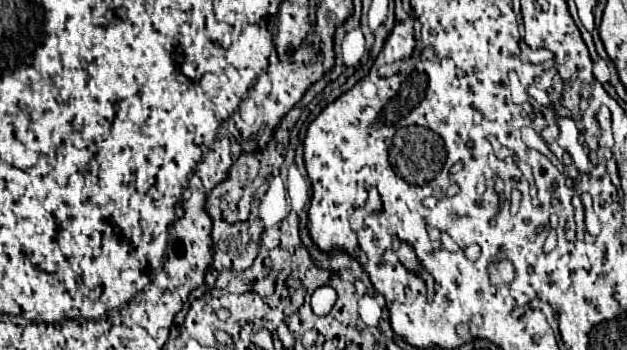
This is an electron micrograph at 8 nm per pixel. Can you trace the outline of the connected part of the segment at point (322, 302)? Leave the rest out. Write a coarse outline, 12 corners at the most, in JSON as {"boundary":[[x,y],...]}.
{"boundary":[[321,286],[311,296],[313,310],[331,310],[337,294]]}

